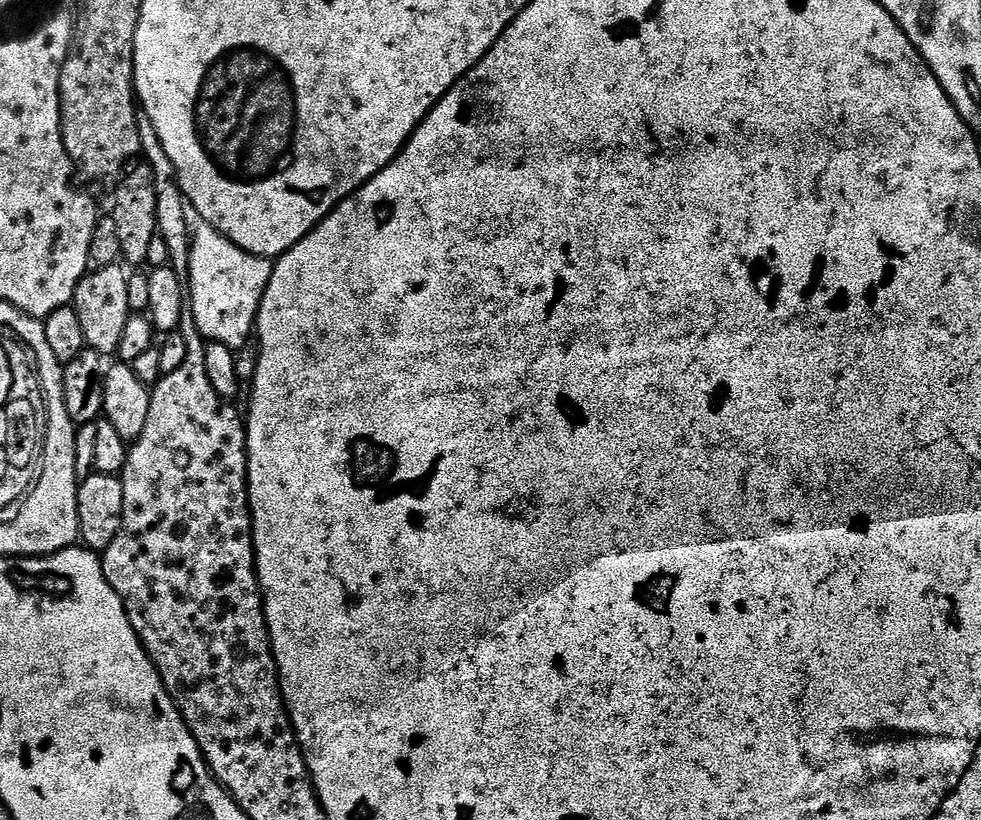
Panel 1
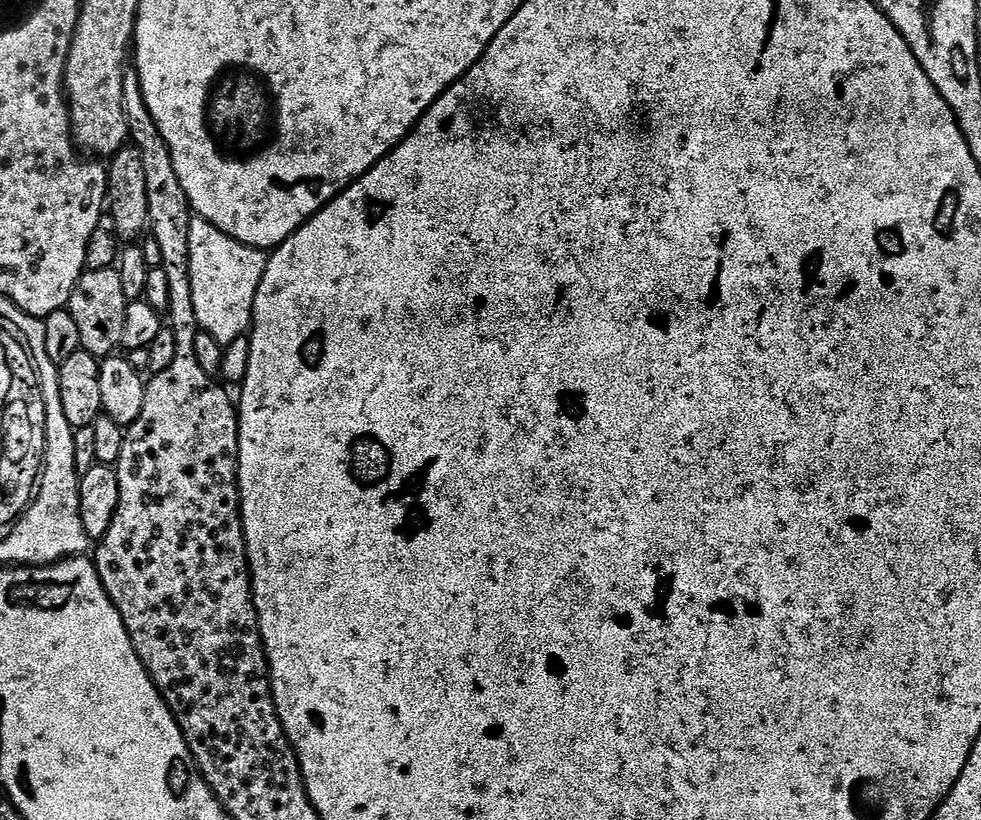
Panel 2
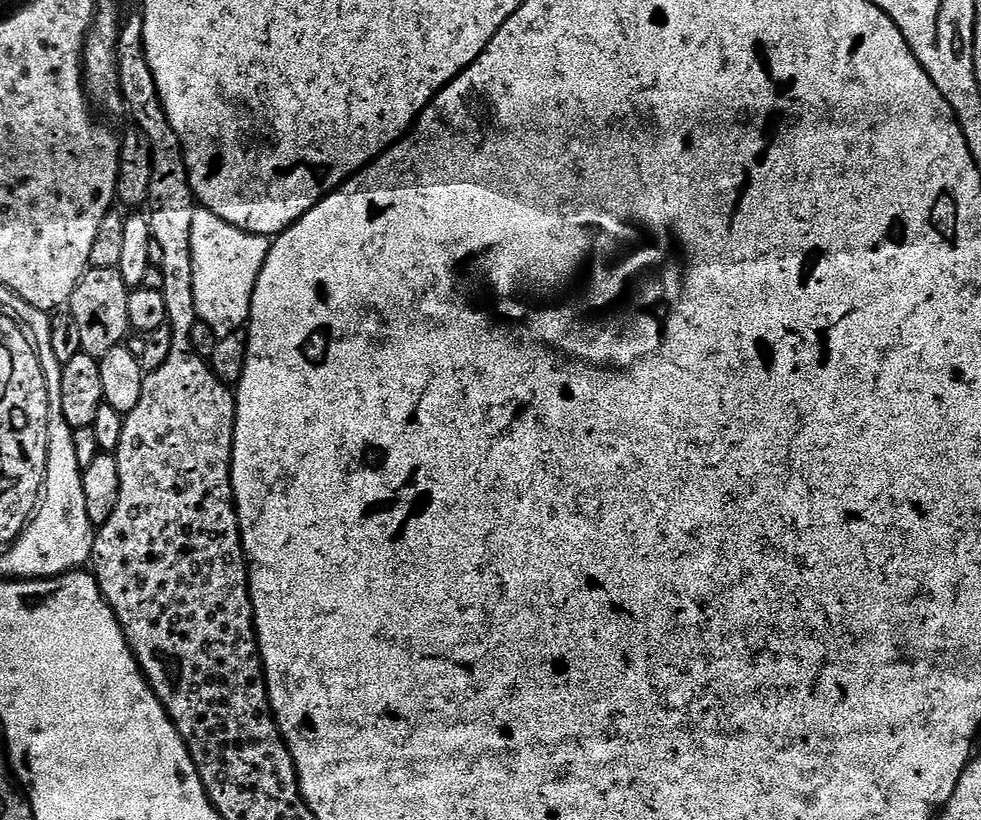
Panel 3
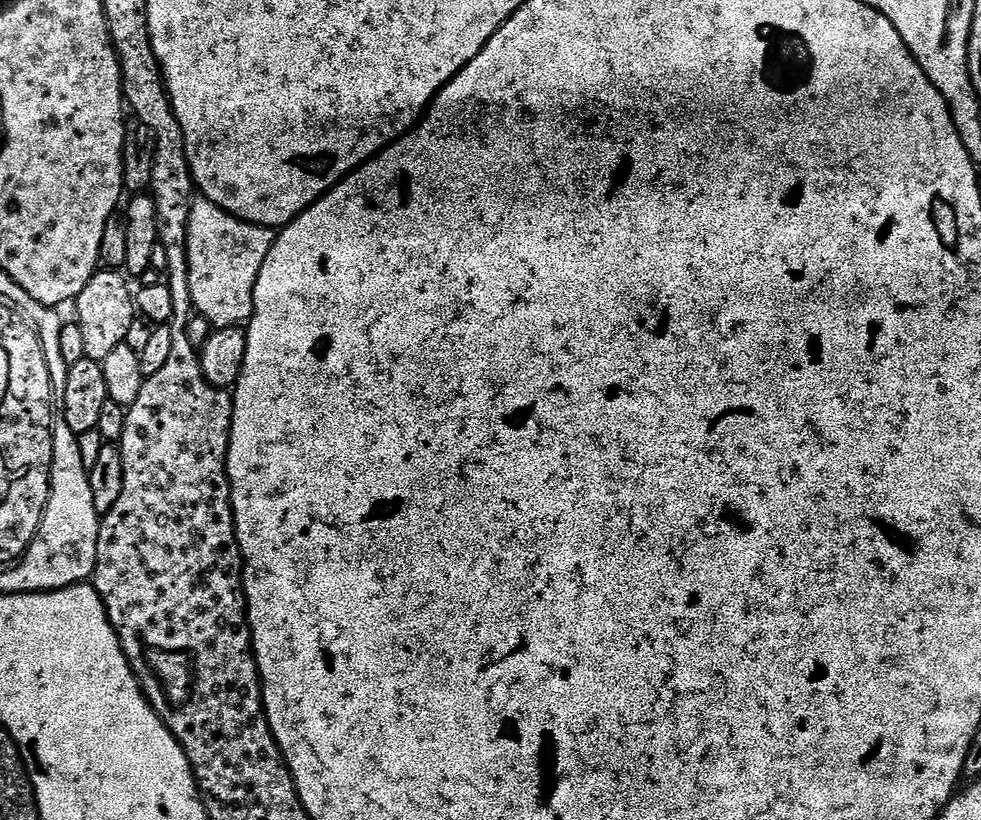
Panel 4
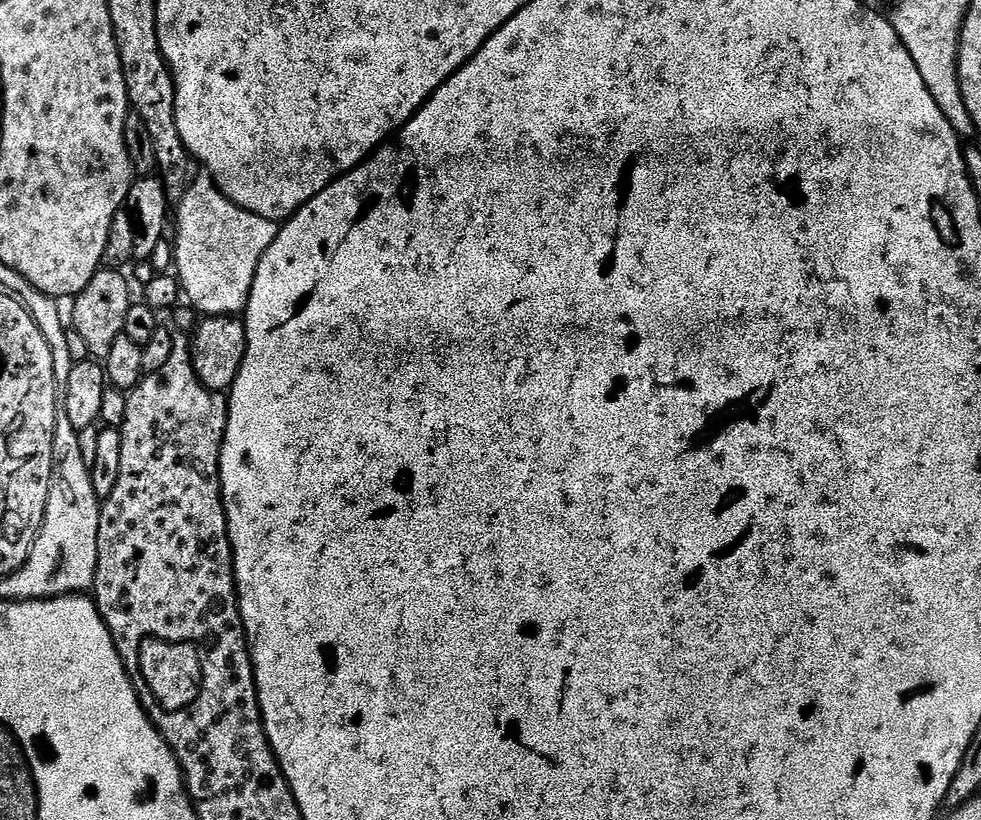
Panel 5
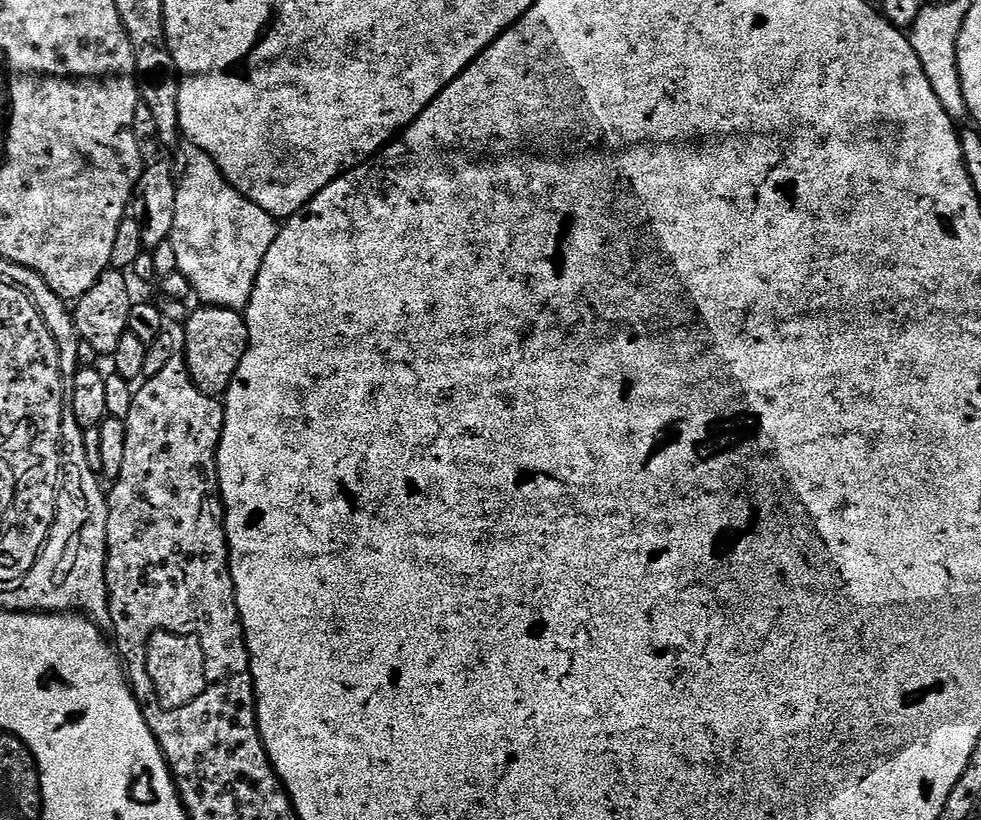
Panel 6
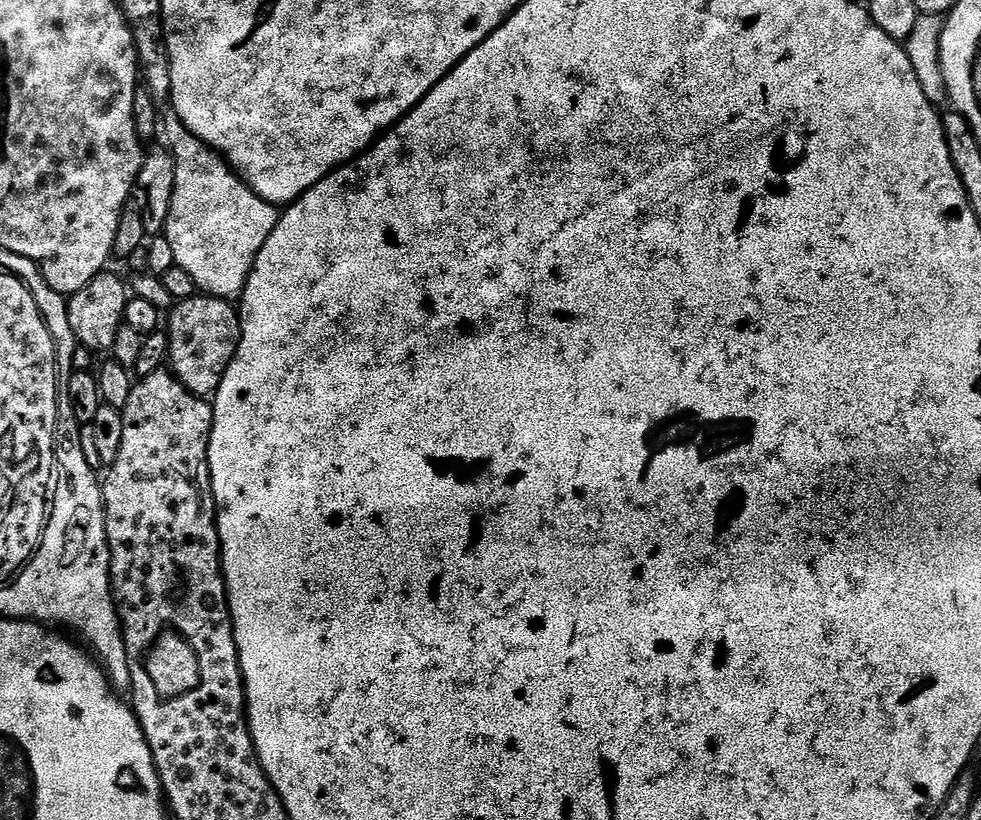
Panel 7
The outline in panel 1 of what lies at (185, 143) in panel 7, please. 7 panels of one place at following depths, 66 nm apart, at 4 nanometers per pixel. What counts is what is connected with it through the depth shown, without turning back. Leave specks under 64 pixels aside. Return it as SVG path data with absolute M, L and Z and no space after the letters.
M188 211L186 222L192 238L186 292L189 297L192 295L190 311L196 328L205 341L239 350L253 339L256 315L260 313L260 302L270 280L273 261L242 250L194 211Z

